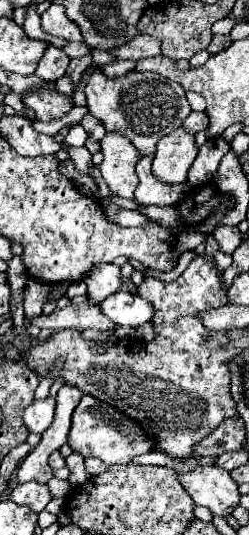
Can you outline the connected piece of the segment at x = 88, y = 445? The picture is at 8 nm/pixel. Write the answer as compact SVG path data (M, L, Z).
M84 395L78 407L74 409L68 443L72 449L80 451L84 457L90 457L90 455L98 457L106 465L114 465L114 463L128 465L132 463L134 457L154 451L154 445L156 445L156 439L150 437L144 429L138 429L138 425L142 423L124 415L118 407L108 405L92 395Z

